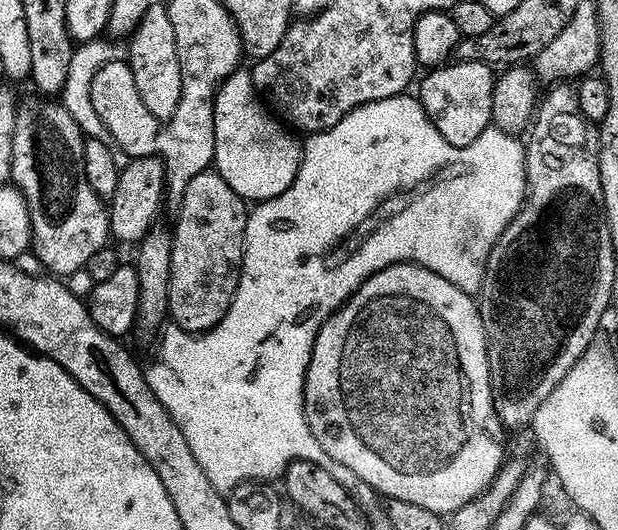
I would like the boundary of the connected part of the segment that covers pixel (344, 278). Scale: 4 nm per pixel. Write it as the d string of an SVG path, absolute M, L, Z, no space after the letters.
M402 94L383 98L375 102L367 102L355 110L351 110L335 126L322 132L306 135L301 150L301 165L295 174L295 182L270 200L260 201L257 208L248 213L245 218L245 251L241 266L241 276L237 292L226 316L209 332L193 335L184 332L176 326L169 326L160 333L156 341L157 349L153 352L153 361L149 368L144 369L147 382L163 402L163 406L171 414L173 421L183 430L183 438L187 438L187 446L191 446L191 454L195 454L195 462L203 466L203 474L223 494L228 494L241 483L249 481L273 482L281 478L288 468L288 464L295 459L313 462L331 473L340 469L340 464L319 446L319 438L311 434L311 426L307 426L305 417L305 368L313 357L313 343L317 332L323 326L328 316L342 308L353 296L354 290L359 287L371 274L383 270L392 264L418 264L421 268L431 270L447 282L459 286L465 292L476 293L481 286L481 279L485 277L485 263L503 230L515 218L525 200L525 144L516 135L509 135L499 128L486 130L467 146L451 146L435 130L429 121L429 116L423 110L420 99L416 95Z

